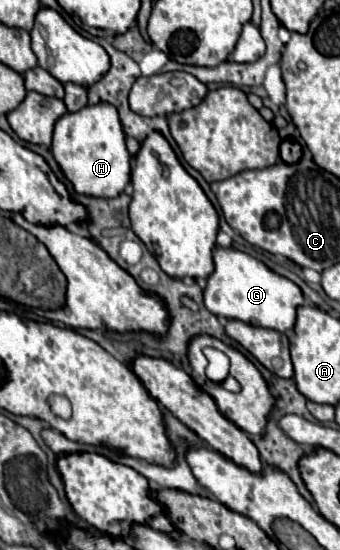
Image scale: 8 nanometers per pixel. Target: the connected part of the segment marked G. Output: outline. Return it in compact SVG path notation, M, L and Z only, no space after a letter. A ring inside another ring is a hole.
M234 248L214 250L214 272L204 290L204 304L214 316L240 320L258 328L288 332L296 322L296 308L304 302L300 288L284 276L268 270L260 260Z

